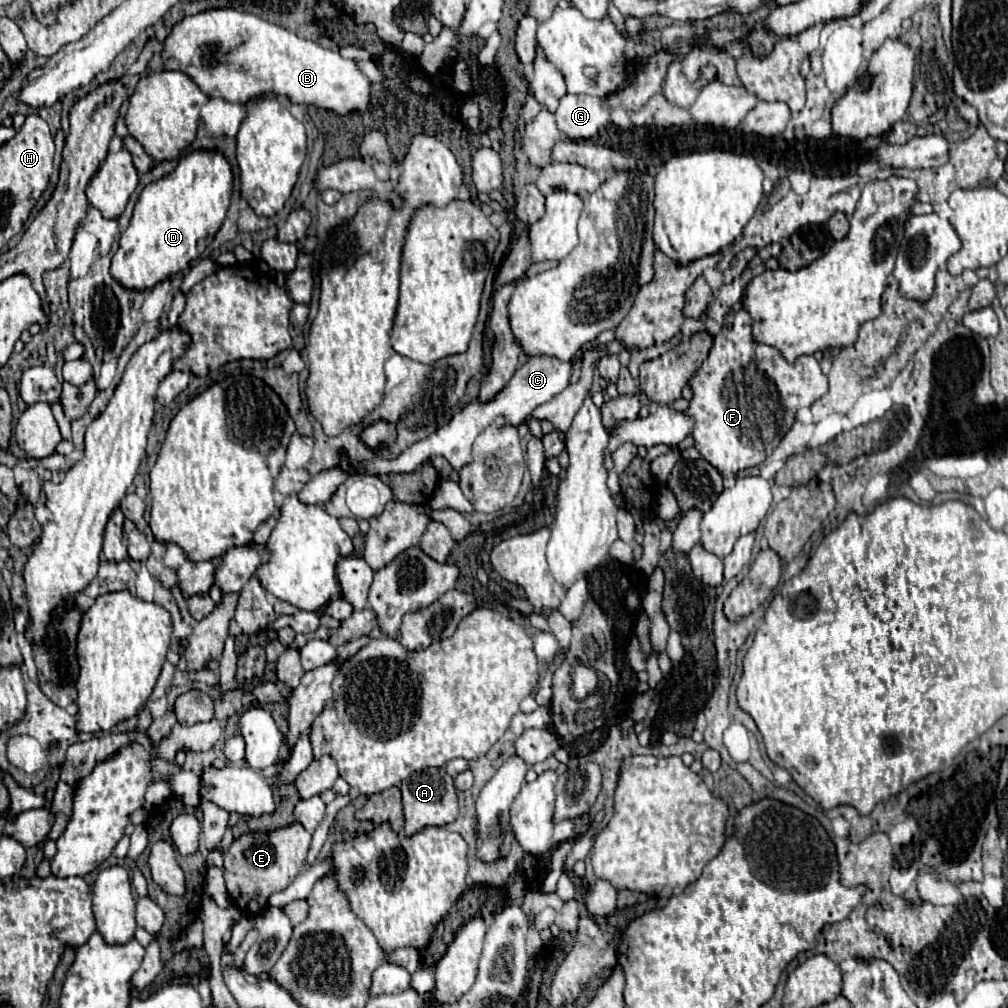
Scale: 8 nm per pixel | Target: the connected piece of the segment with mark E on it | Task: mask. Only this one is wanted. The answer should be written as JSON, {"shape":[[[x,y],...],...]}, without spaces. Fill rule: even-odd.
{"shape":[[[300,824],[274,830],[272,834],[244,834],[242,838],[234,840],[224,856],[224,878],[230,898],[240,898],[238,906],[250,916],[258,914],[266,906],[264,898],[270,898],[274,892],[282,892],[304,870],[310,840],[312,834]],[[246,898],[250,898],[250,902],[246,902]]]}

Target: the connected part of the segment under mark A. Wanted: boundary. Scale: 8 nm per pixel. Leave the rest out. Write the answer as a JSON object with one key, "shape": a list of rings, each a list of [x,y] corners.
{"shape":[[[424,768],[420,772],[410,774],[402,786],[402,804],[404,804],[404,832],[406,836],[416,834],[426,826],[446,826],[458,816],[458,796],[454,788],[454,780],[446,774],[444,768]]]}

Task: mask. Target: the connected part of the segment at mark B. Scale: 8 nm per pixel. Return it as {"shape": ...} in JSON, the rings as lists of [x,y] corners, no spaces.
{"shape":[[[232,8],[206,10],[196,16],[186,16],[180,24],[172,28],[170,36],[166,38],[164,58],[164,66],[168,70],[180,70],[188,74],[204,94],[224,98],[228,102],[248,104],[266,94],[272,94],[288,96],[292,104],[312,104],[338,116],[346,116],[350,112],[366,112],[370,108],[372,82],[364,76],[364,72],[354,60],[342,58],[338,52],[332,52],[318,42],[298,38],[294,32],[262,20],[254,14],[238,12]]]}

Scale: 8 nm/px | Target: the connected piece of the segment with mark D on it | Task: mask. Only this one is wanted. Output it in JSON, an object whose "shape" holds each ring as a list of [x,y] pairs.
{"shape":[[[192,150],[180,158],[174,172],[150,182],[134,208],[128,230],[112,258],[112,276],[132,290],[152,288],[190,266],[220,230],[232,196],[232,166],[220,150]]]}

